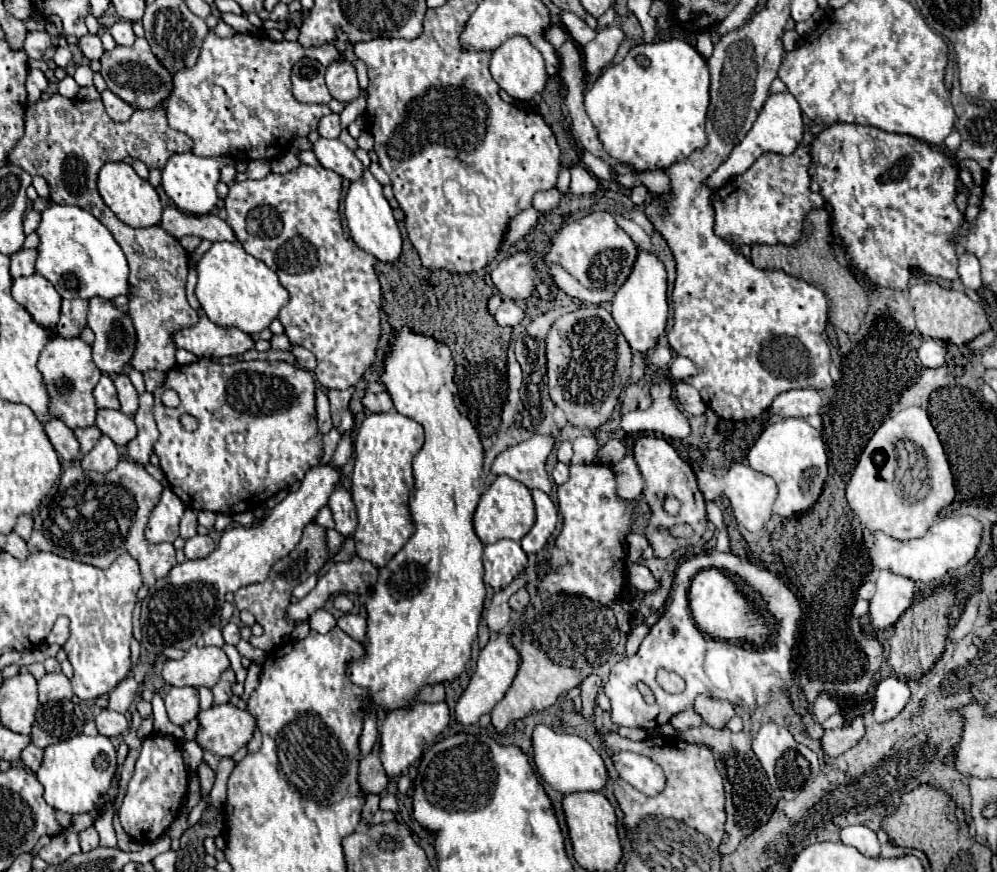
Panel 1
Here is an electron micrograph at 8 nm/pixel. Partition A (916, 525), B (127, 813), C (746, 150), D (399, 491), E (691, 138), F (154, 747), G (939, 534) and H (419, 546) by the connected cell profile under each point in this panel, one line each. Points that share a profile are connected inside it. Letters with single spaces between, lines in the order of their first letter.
A
B F
C
D
E
G
H

